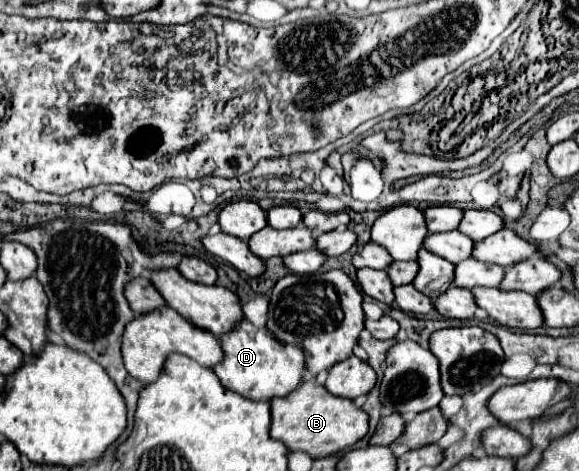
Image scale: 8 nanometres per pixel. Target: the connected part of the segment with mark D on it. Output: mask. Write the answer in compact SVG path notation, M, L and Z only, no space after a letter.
M243 318L233 332L227 332L219 340L225 358L213 368L213 372L227 390L233 390L249 400L269 402L273 398L289 396L303 382L303 374L307 370L303 350L275 340L267 328L255 328Z

